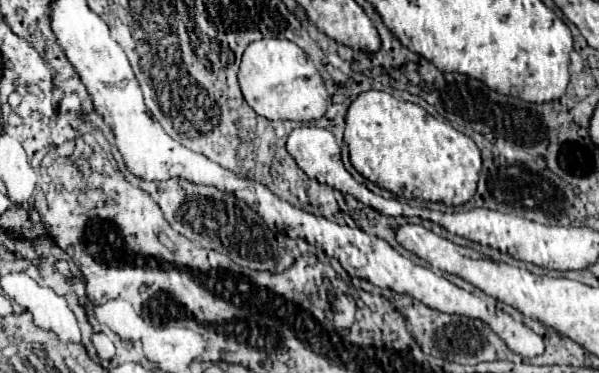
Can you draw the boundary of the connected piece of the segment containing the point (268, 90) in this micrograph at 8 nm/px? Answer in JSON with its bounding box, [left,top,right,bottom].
[239,38,329,120]

